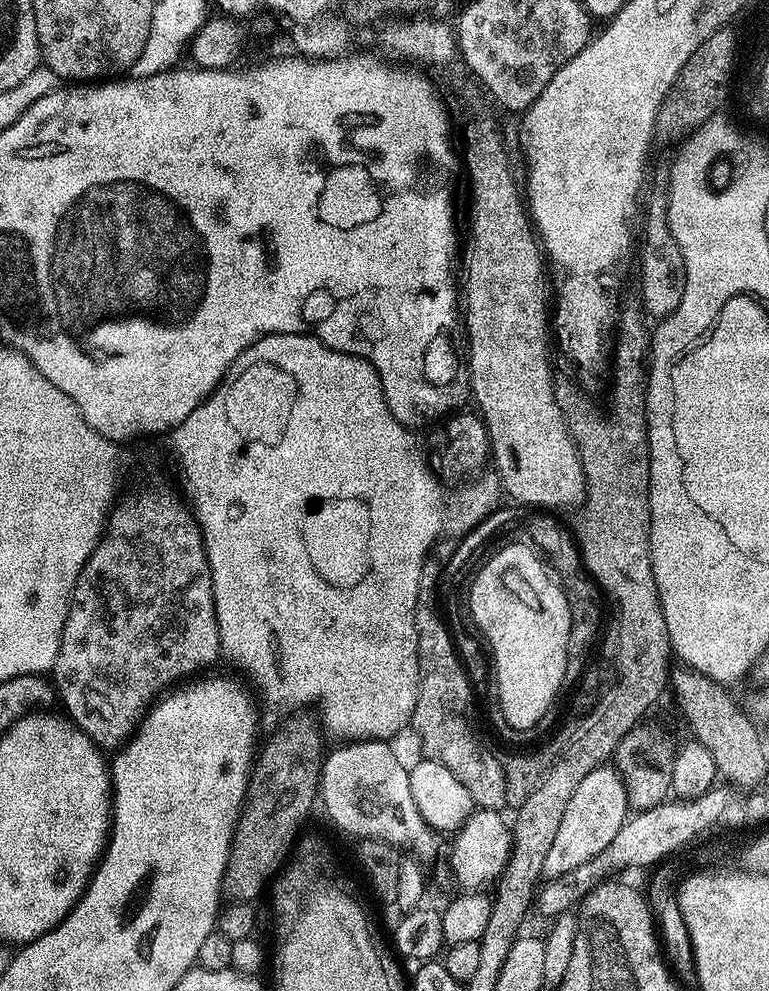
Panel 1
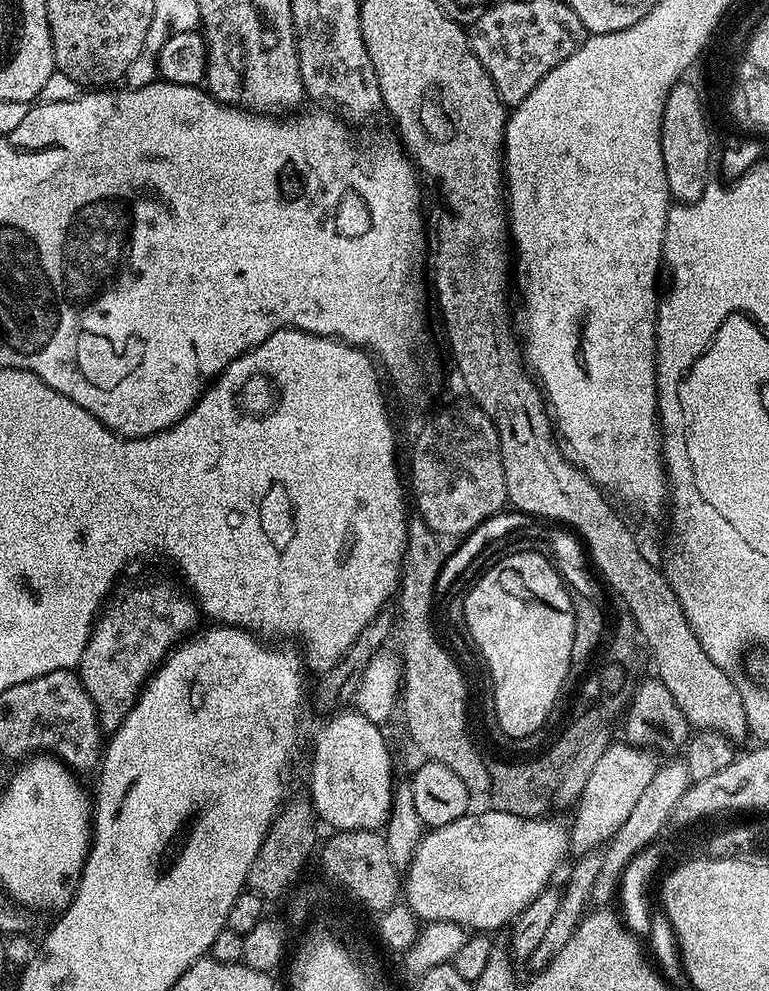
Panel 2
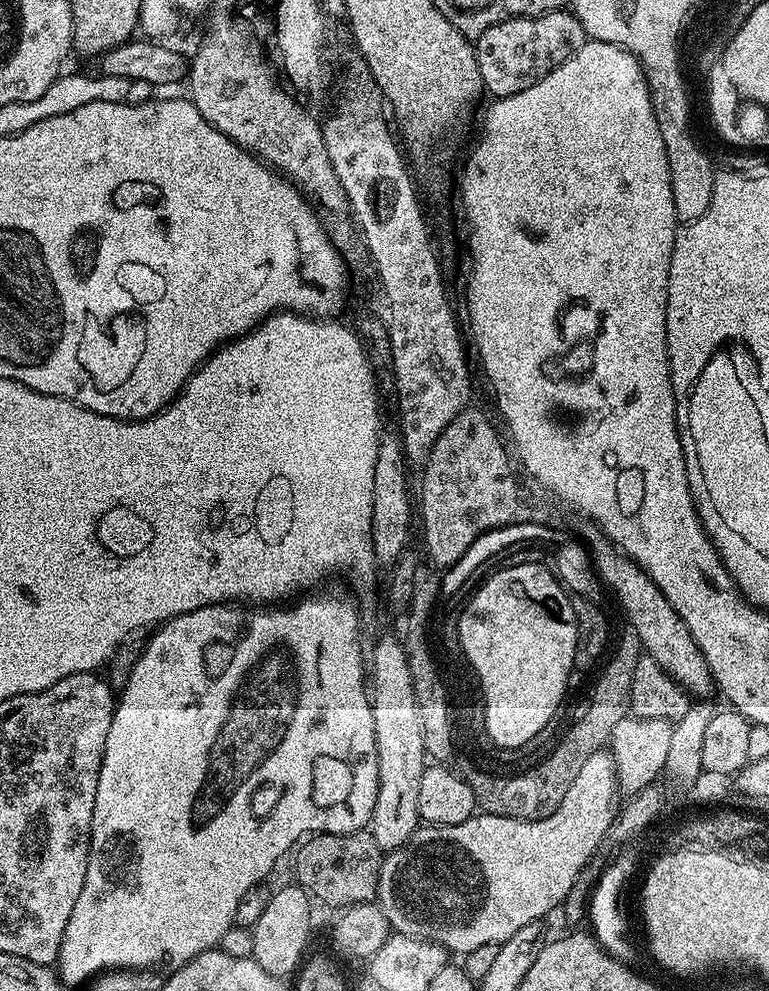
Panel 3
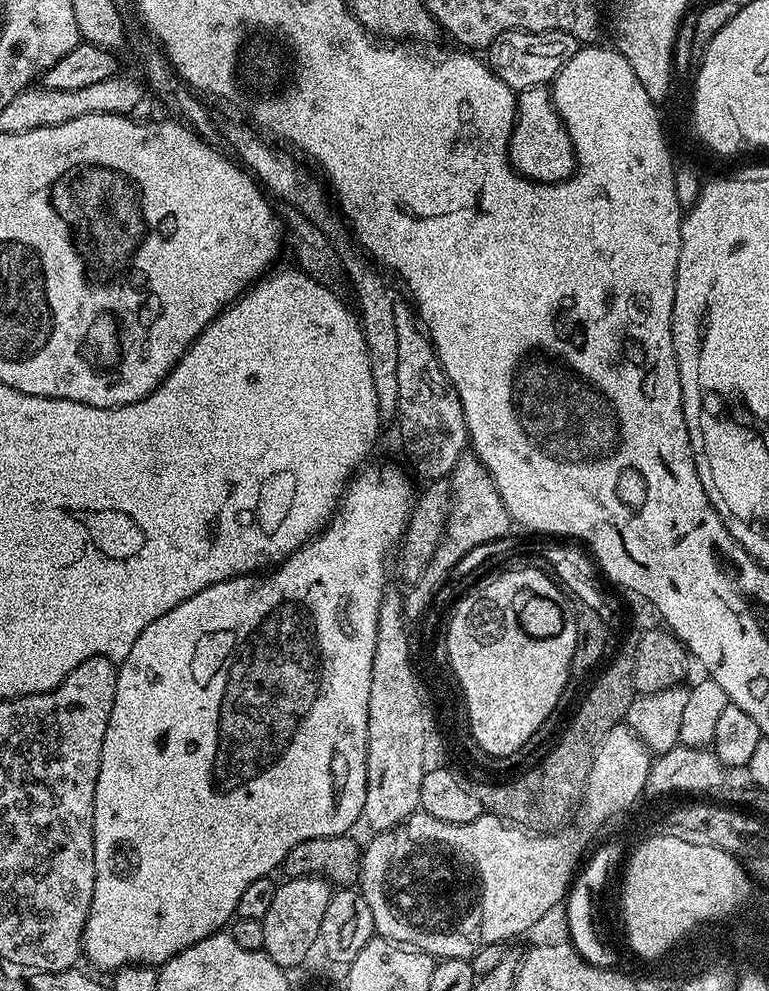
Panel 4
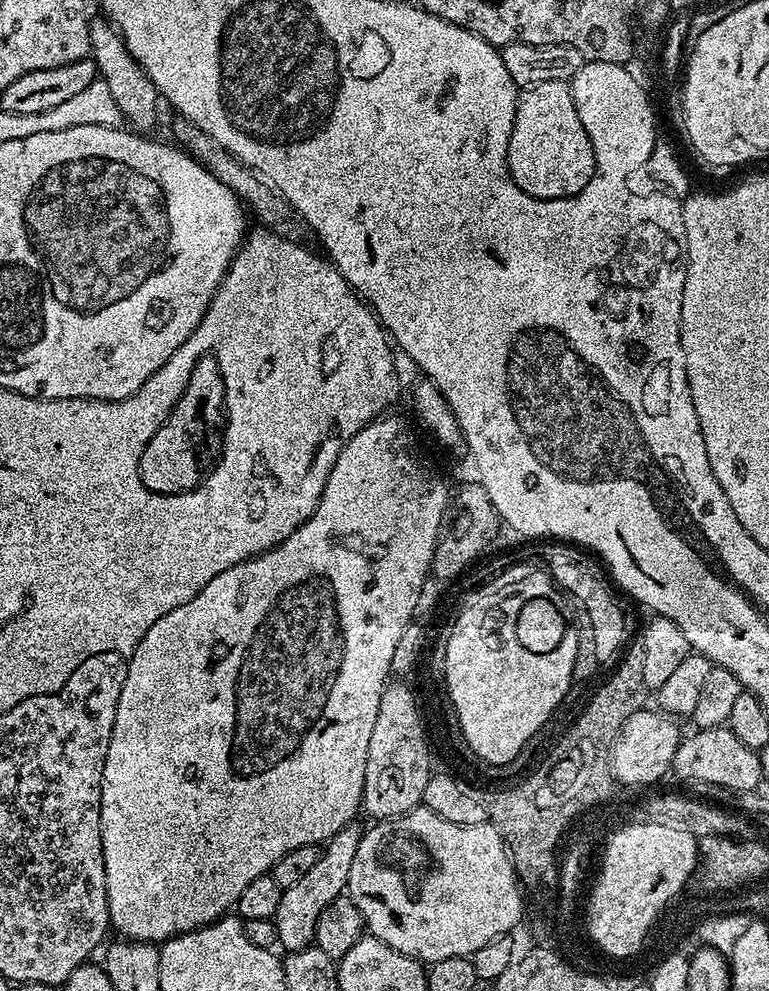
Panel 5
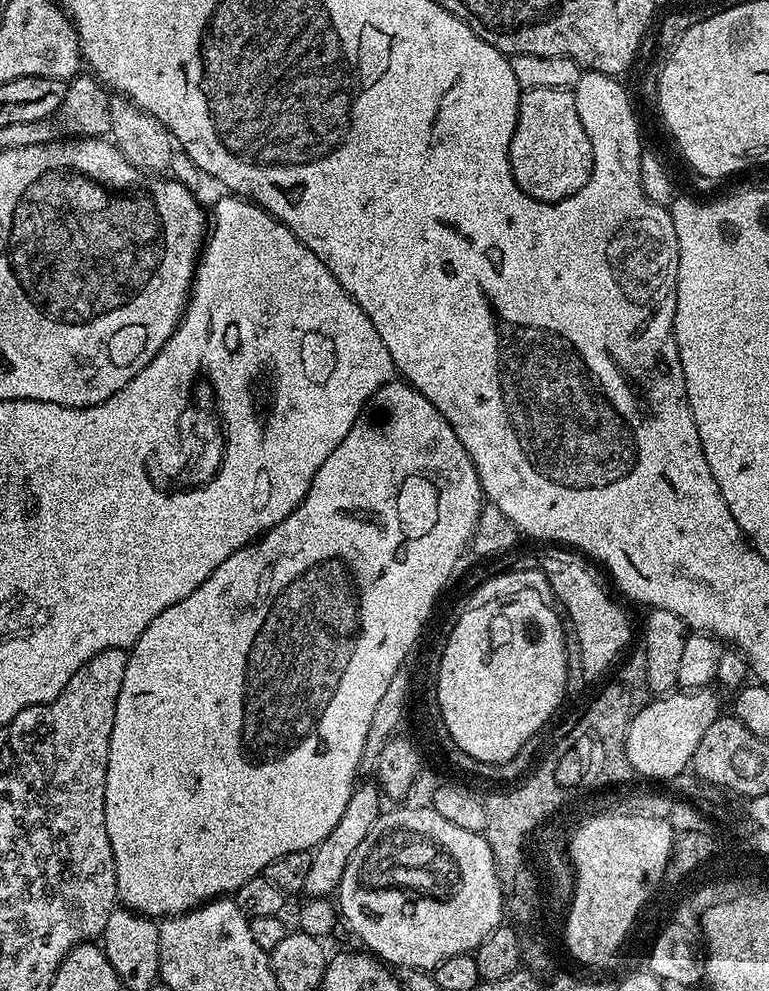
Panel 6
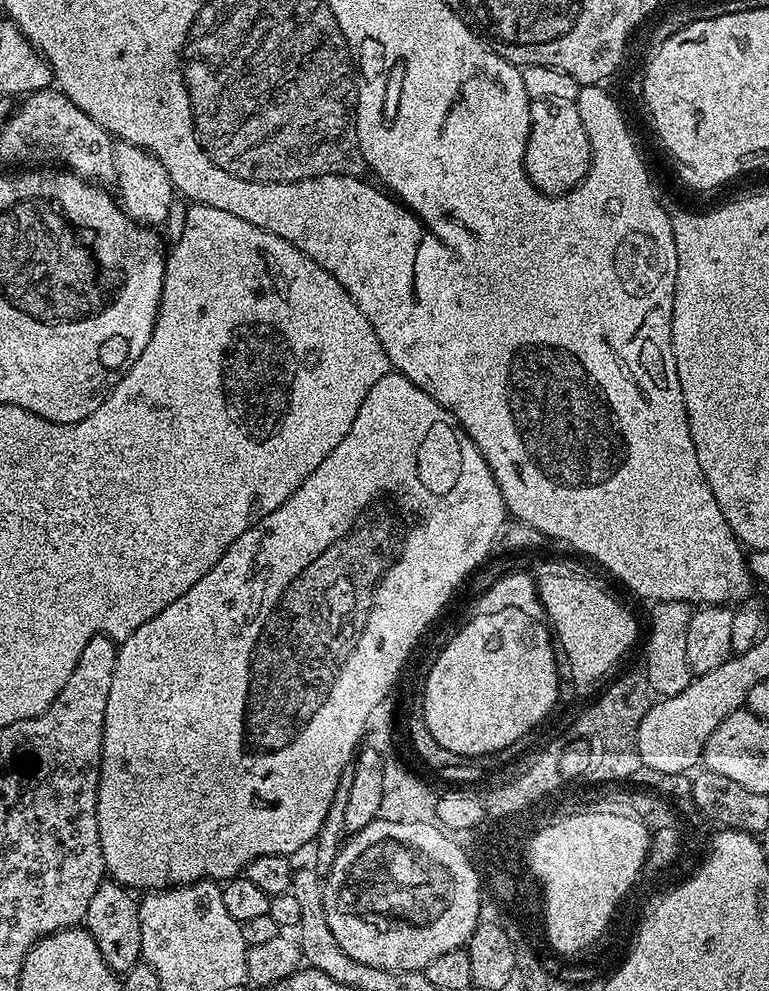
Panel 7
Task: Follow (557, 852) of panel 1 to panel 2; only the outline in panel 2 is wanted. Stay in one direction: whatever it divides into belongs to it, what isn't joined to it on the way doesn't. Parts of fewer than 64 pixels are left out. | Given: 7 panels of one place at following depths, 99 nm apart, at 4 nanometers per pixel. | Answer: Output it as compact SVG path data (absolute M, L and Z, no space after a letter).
M609 743L602 758L594 762L594 774L590 774L590 782L586 782L586 790L580 795L574 810L576 821L570 824L570 848L573 853L583 854L607 845L622 822L630 818L630 810L634 810L638 798L642 798L642 790L646 790L646 786L650 786L650 778L654 778L657 757L634 744L619 743Z

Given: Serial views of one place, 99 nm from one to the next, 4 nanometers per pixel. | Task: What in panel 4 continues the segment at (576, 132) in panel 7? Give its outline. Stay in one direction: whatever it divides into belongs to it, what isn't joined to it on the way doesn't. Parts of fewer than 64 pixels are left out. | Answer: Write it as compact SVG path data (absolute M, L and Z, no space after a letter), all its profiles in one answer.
M547 87L523 89L517 95L516 122L509 144L509 160L521 176L536 183L556 183L572 176L577 168L576 149Z

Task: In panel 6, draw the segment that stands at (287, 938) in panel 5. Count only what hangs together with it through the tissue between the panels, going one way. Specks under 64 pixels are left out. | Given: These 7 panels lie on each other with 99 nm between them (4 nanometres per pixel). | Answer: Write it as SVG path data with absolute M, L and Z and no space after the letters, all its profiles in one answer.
M361 783L353 788L350 794L350 802L346 802L346 810L342 810L342 818L338 818L338 826L326 834L326 838L320 844L317 844L312 852L312 861L310 862L310 871L306 877L306 886L303 895L308 898L313 897L331 897L340 887L342 870L346 870L346 862L350 862L350 854L358 850L362 838L370 834L370 826L378 822L382 811L382 793L375 783Z

